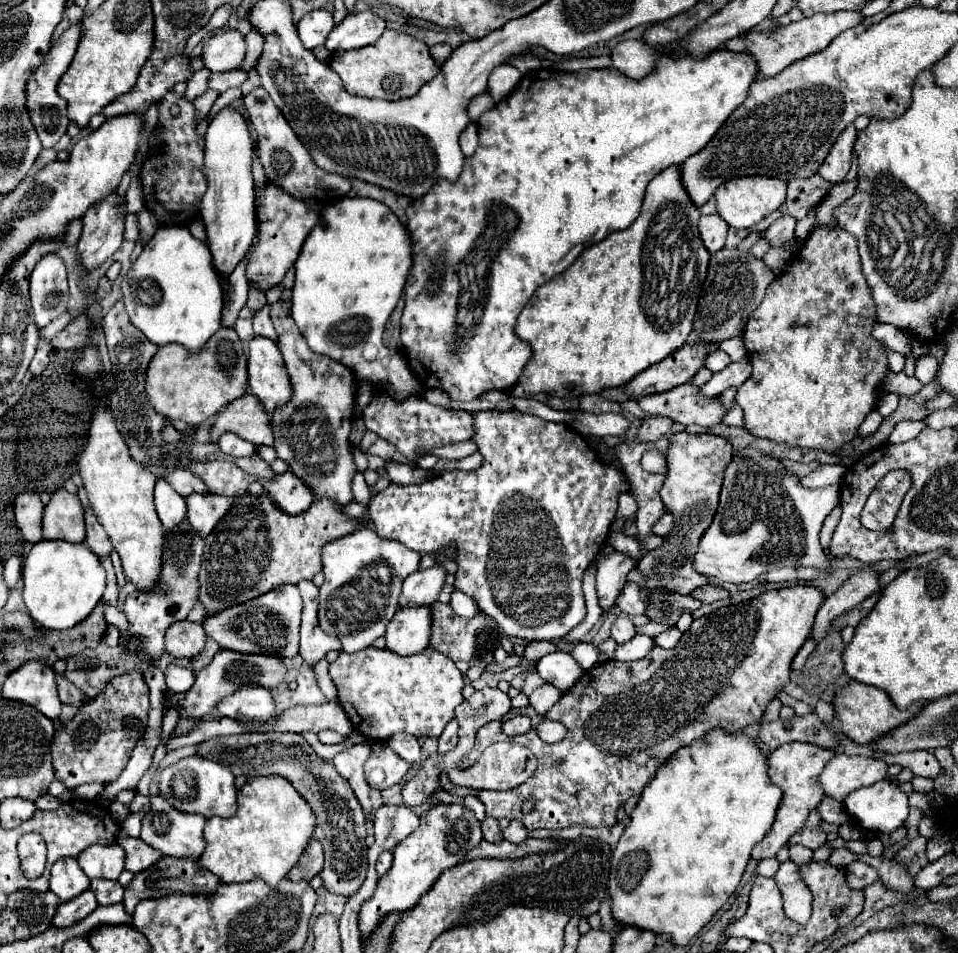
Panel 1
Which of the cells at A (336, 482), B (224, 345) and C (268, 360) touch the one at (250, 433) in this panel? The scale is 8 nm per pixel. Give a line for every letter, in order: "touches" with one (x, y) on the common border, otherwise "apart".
A: touches (271, 430)
B: touches (228, 404)
C: touches (261, 405)

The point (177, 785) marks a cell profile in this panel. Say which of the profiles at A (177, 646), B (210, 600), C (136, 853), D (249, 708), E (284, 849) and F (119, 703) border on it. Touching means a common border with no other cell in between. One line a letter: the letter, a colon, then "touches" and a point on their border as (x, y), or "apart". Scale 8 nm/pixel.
A: apart
B: apart
C: apart
D: apart
E: touches (227, 816)
F: apart

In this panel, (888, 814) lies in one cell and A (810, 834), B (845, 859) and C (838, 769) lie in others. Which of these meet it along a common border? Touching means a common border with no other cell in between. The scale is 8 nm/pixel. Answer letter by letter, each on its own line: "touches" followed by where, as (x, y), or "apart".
A: apart
B: apart
C: touches (864, 786)

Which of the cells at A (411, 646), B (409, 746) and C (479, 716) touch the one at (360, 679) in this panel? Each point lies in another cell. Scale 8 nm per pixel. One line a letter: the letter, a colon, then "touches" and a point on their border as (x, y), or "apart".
A: touches (404, 655)
B: touches (404, 732)
C: touches (456, 706)

